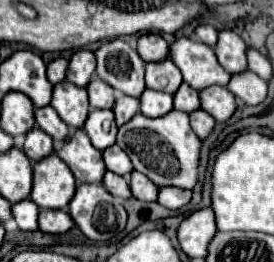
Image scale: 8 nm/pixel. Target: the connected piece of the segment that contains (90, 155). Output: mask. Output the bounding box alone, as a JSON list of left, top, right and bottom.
[55,128,103,182]

